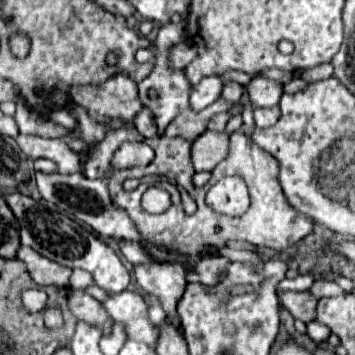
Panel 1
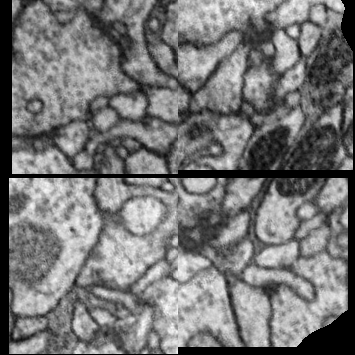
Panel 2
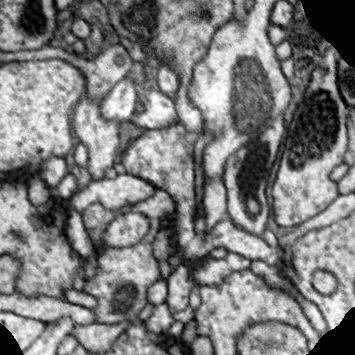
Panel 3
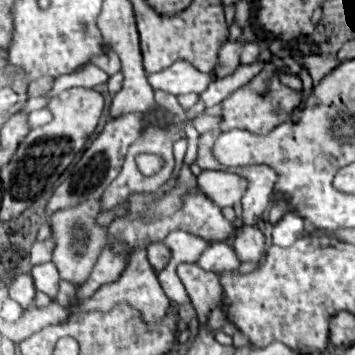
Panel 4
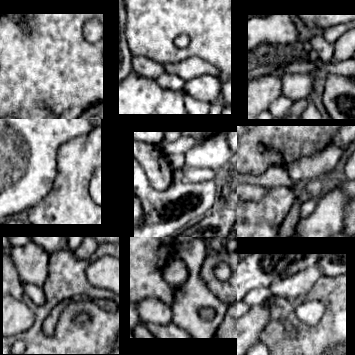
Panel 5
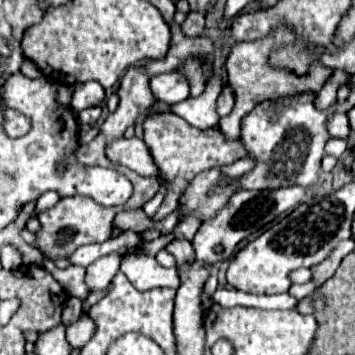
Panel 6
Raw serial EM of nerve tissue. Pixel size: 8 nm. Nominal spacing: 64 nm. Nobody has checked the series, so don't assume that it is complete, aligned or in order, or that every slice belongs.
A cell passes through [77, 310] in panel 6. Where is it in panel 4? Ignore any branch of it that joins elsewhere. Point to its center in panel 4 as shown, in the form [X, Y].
[242, 11]

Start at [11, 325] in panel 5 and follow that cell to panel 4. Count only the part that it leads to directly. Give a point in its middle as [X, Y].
[305, 155]

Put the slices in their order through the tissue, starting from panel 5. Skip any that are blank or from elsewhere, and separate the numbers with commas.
5, 1, 2, 4, 6, 3

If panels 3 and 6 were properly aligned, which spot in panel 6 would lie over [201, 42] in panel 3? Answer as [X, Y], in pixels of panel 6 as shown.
[281, 87]

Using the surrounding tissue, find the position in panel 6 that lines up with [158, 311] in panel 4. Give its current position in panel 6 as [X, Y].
[236, 56]

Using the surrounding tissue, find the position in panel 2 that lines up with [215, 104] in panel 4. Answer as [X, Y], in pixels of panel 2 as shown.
[161, 254]

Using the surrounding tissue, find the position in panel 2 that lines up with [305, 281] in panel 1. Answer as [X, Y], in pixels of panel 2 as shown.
[118, 326]

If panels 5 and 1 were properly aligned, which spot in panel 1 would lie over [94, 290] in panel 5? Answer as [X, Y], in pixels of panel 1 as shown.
[144, 173]

